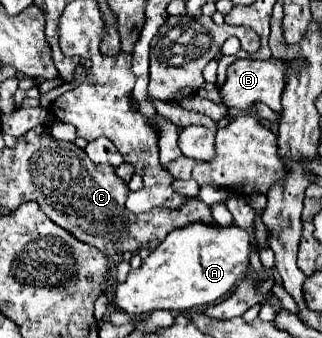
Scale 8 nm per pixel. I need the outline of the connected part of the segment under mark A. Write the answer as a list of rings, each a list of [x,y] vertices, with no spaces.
[[[189,223],[189,227],[171,231],[165,241],[143,259],[141,269],[131,271],[127,281],[117,285],[115,305],[129,315],[145,315],[155,309],[187,311],[213,305],[247,275],[251,251],[261,251],[259,241],[235,223],[229,227]]]

